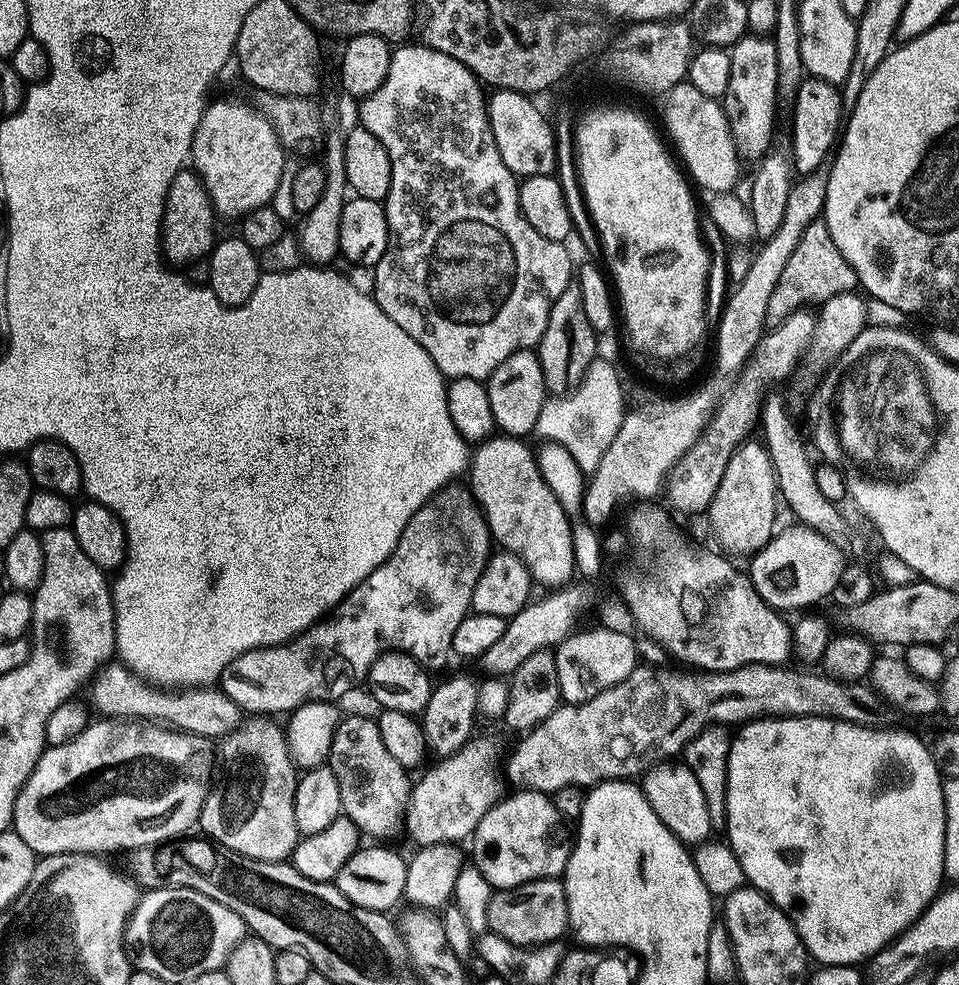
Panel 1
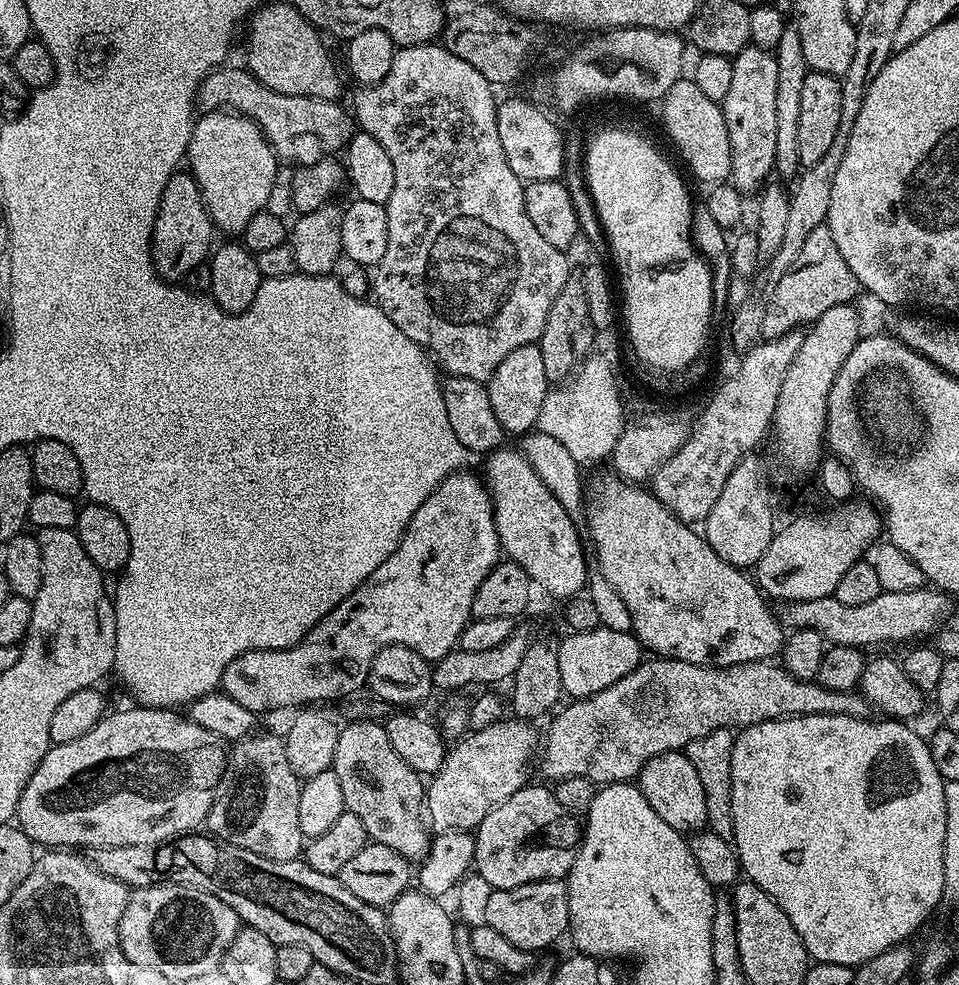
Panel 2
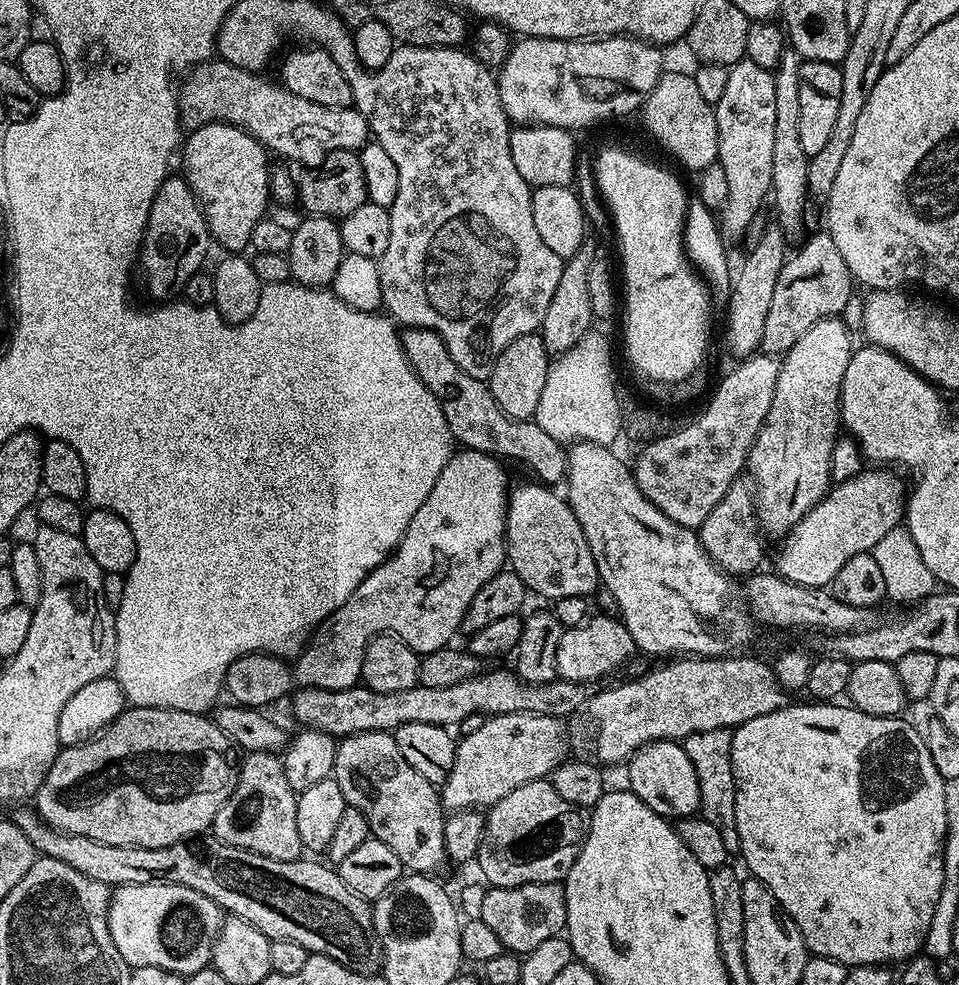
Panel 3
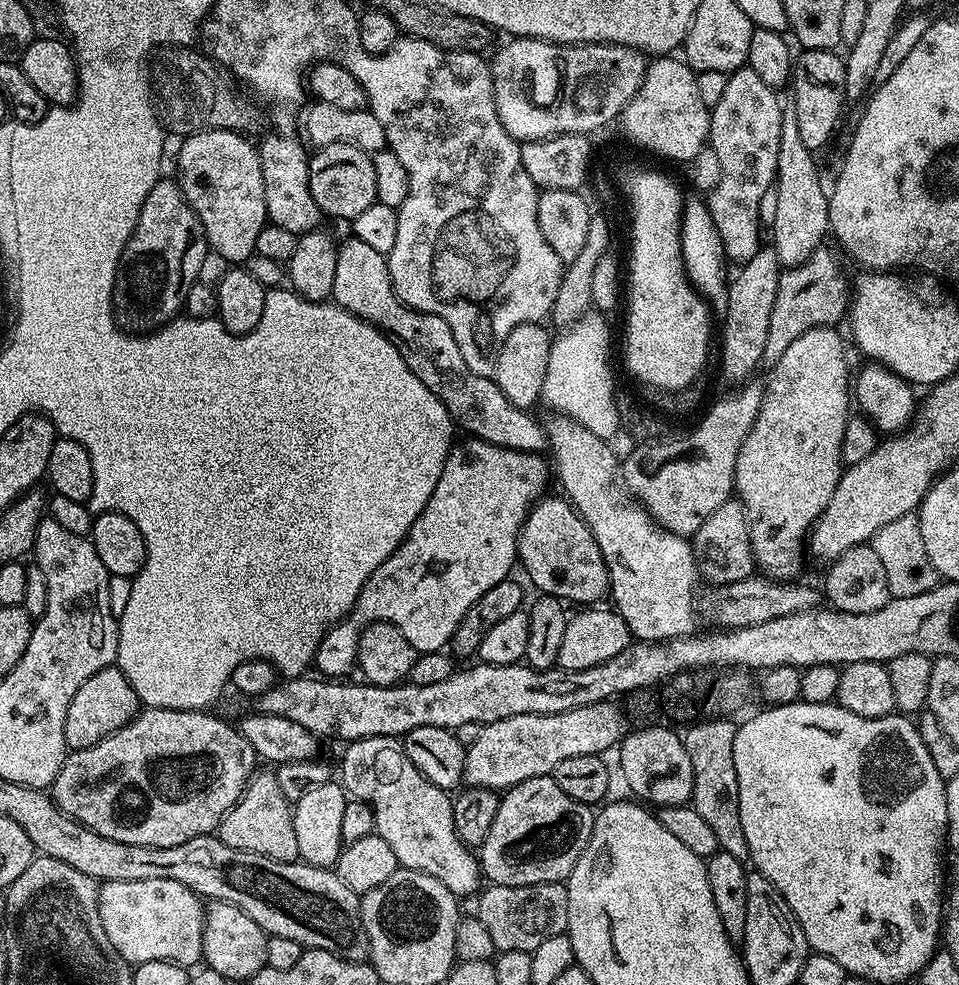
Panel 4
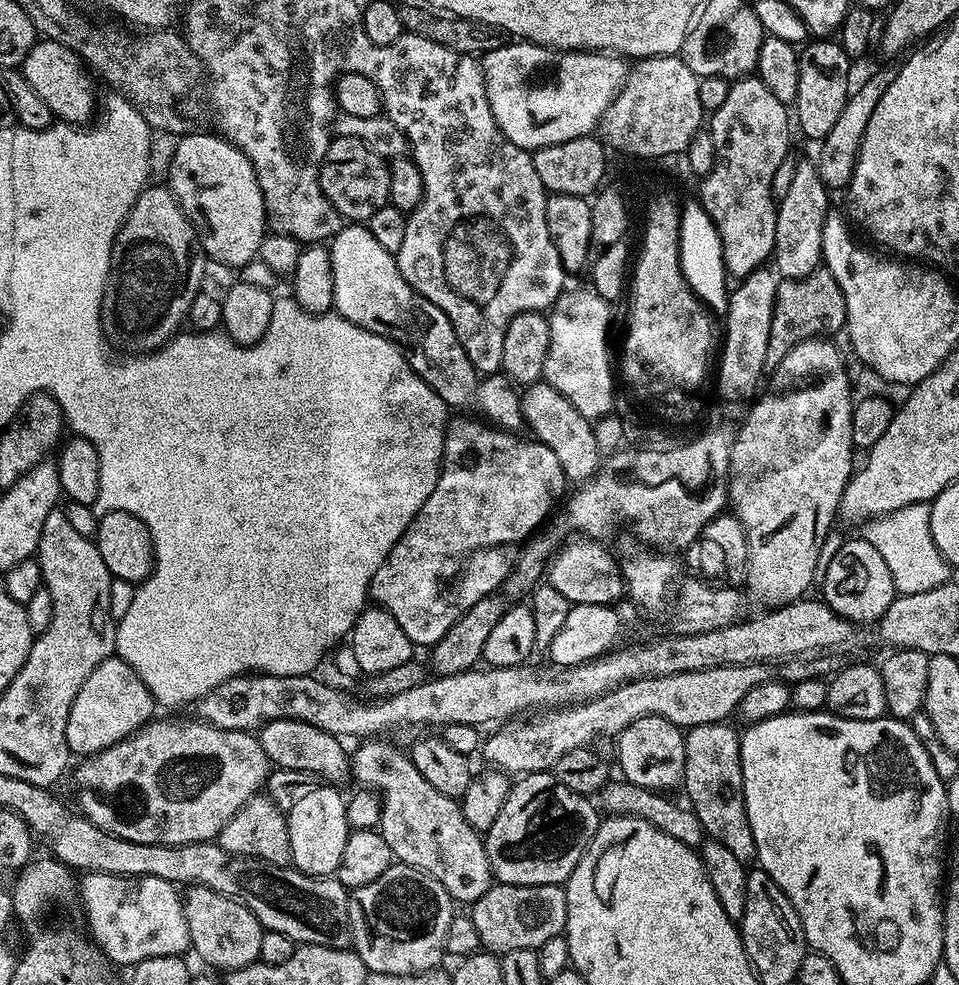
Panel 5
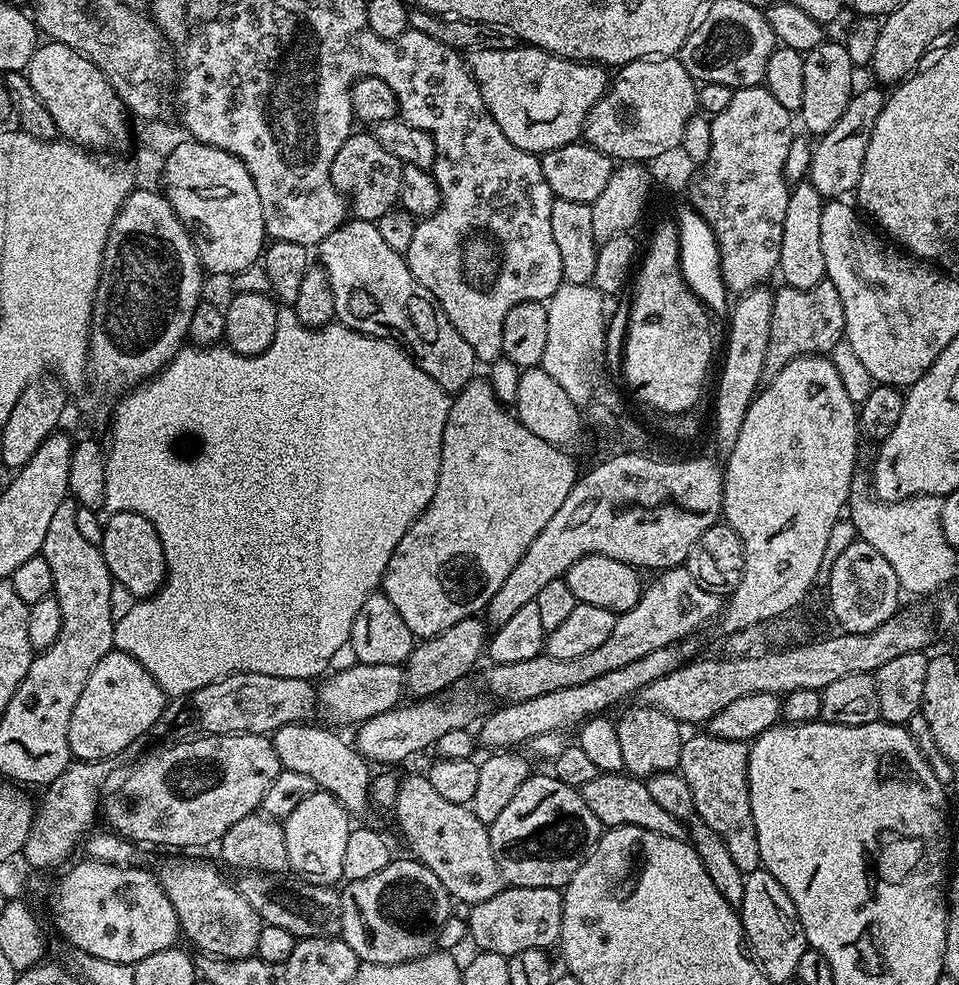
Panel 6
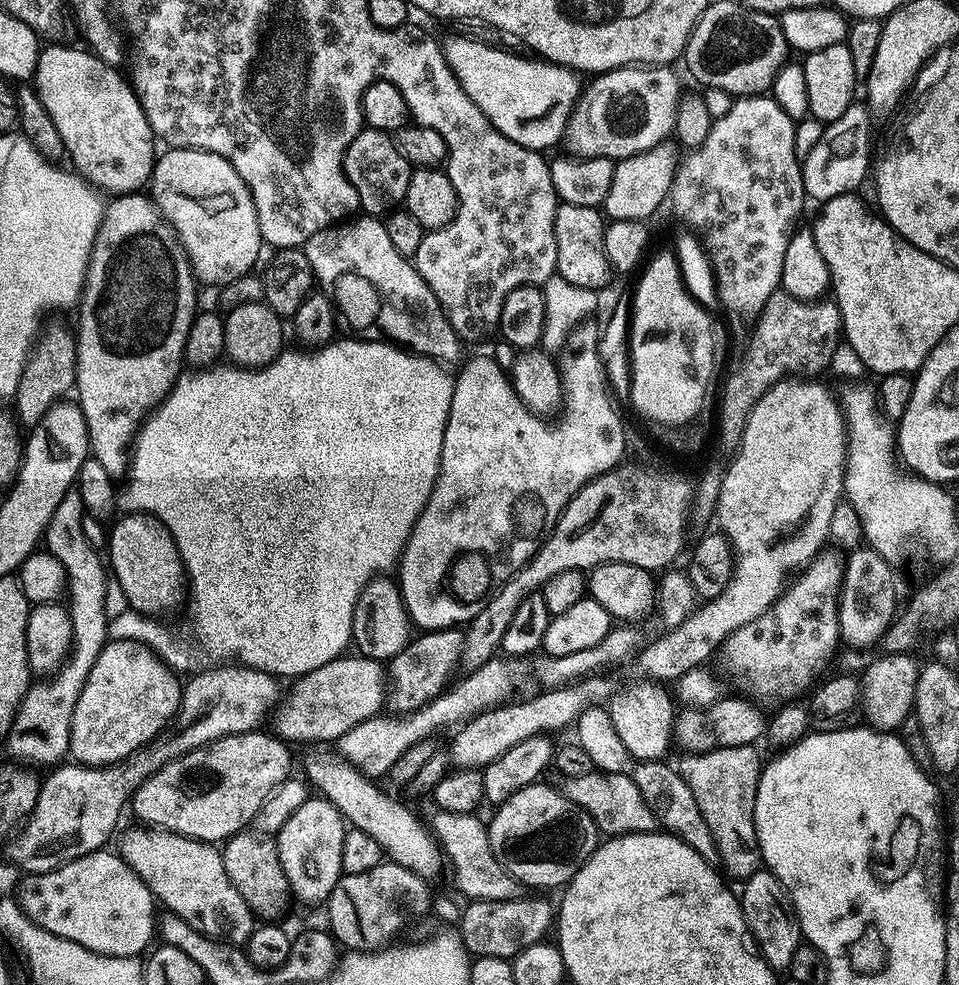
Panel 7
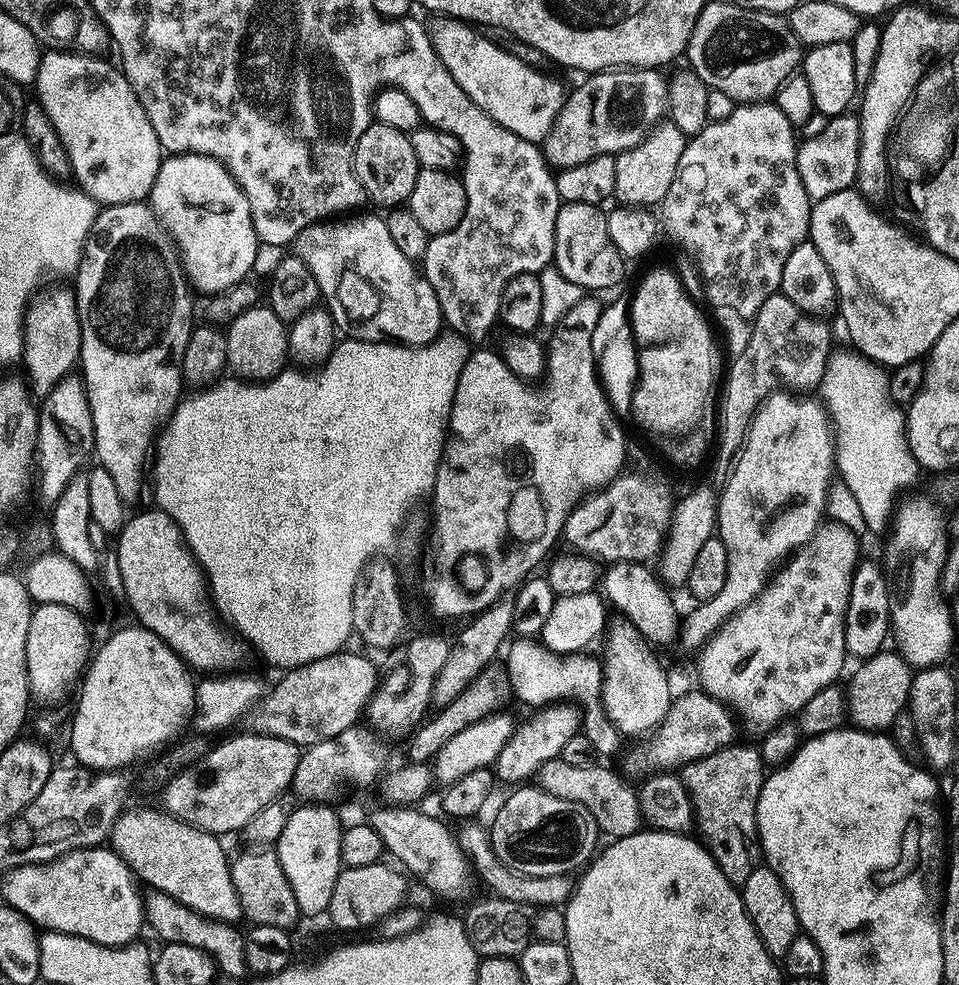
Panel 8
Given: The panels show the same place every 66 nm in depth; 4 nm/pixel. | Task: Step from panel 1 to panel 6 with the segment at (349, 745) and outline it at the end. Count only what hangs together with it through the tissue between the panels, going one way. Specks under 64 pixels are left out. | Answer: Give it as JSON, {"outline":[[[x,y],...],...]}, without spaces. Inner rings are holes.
{"outline":[[[427,775],[408,776],[399,781],[397,790],[396,805],[396,824],[400,827],[400,836],[404,839],[404,844],[409,848],[411,855],[426,865],[428,869],[446,886],[448,895],[453,901],[464,903],[464,906],[471,906],[478,902],[486,902],[486,898],[494,898],[502,887],[502,877],[500,867],[494,858],[494,850],[490,846],[488,837],[489,825],[483,824],[474,813],[471,807],[454,802],[446,802],[446,798],[441,798],[430,786]]]}

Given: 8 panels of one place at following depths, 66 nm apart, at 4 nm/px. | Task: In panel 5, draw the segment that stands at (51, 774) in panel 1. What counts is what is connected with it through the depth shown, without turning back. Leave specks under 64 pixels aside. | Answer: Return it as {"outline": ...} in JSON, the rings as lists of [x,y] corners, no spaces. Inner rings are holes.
{"outline":[[[153,718],[133,736],[79,763],[71,776],[80,815],[106,834],[147,844],[215,841],[228,819],[267,785],[270,771],[253,733],[222,730],[199,718]]]}

